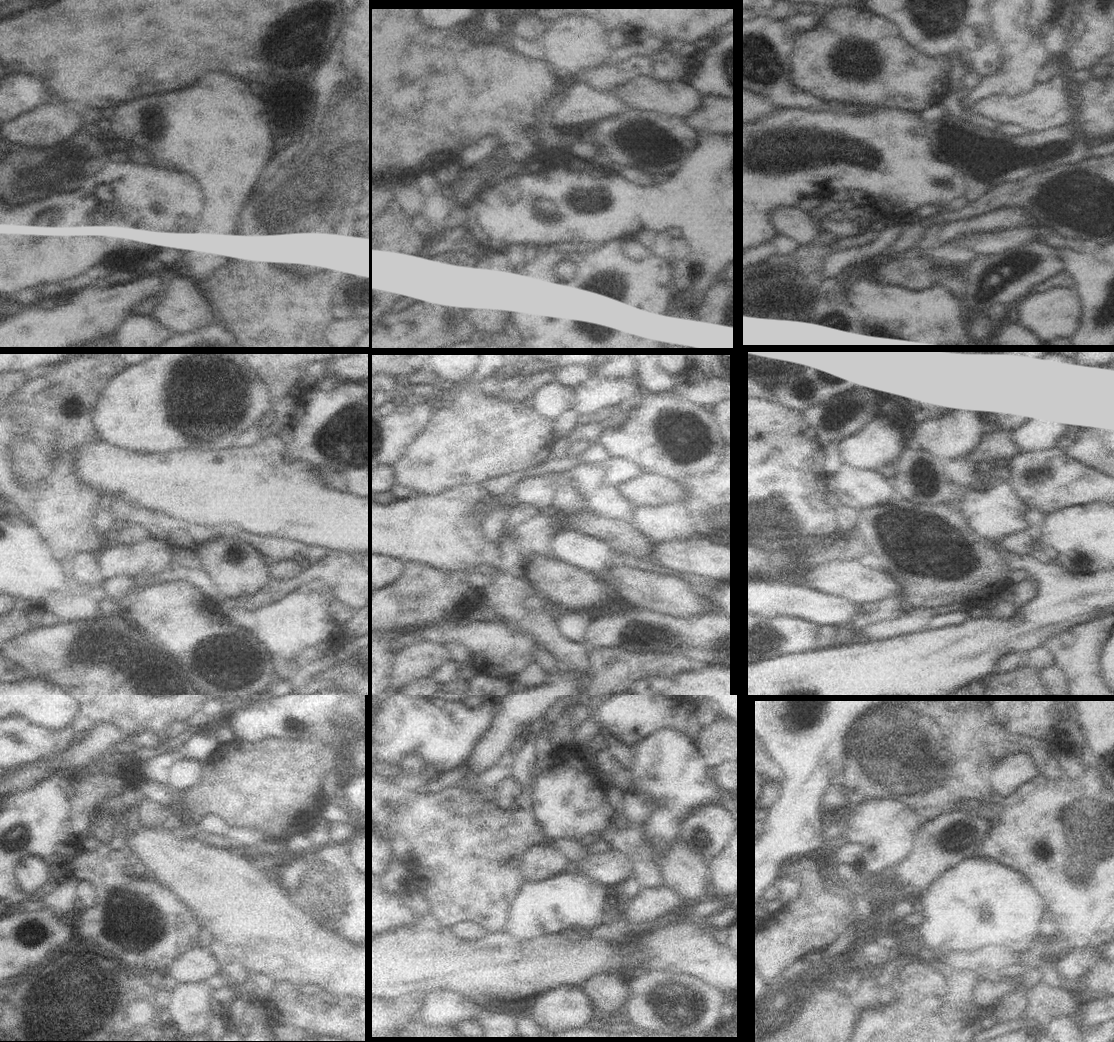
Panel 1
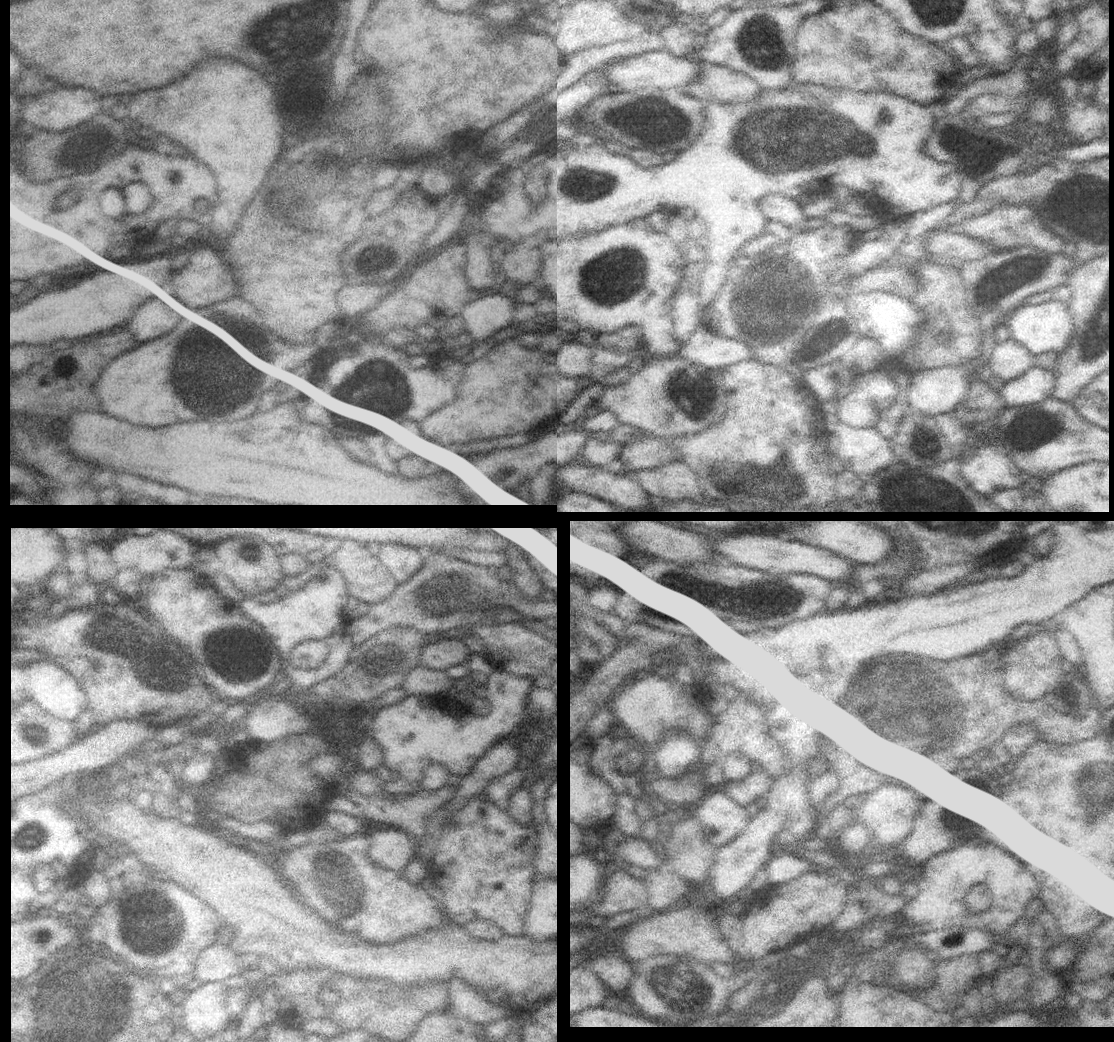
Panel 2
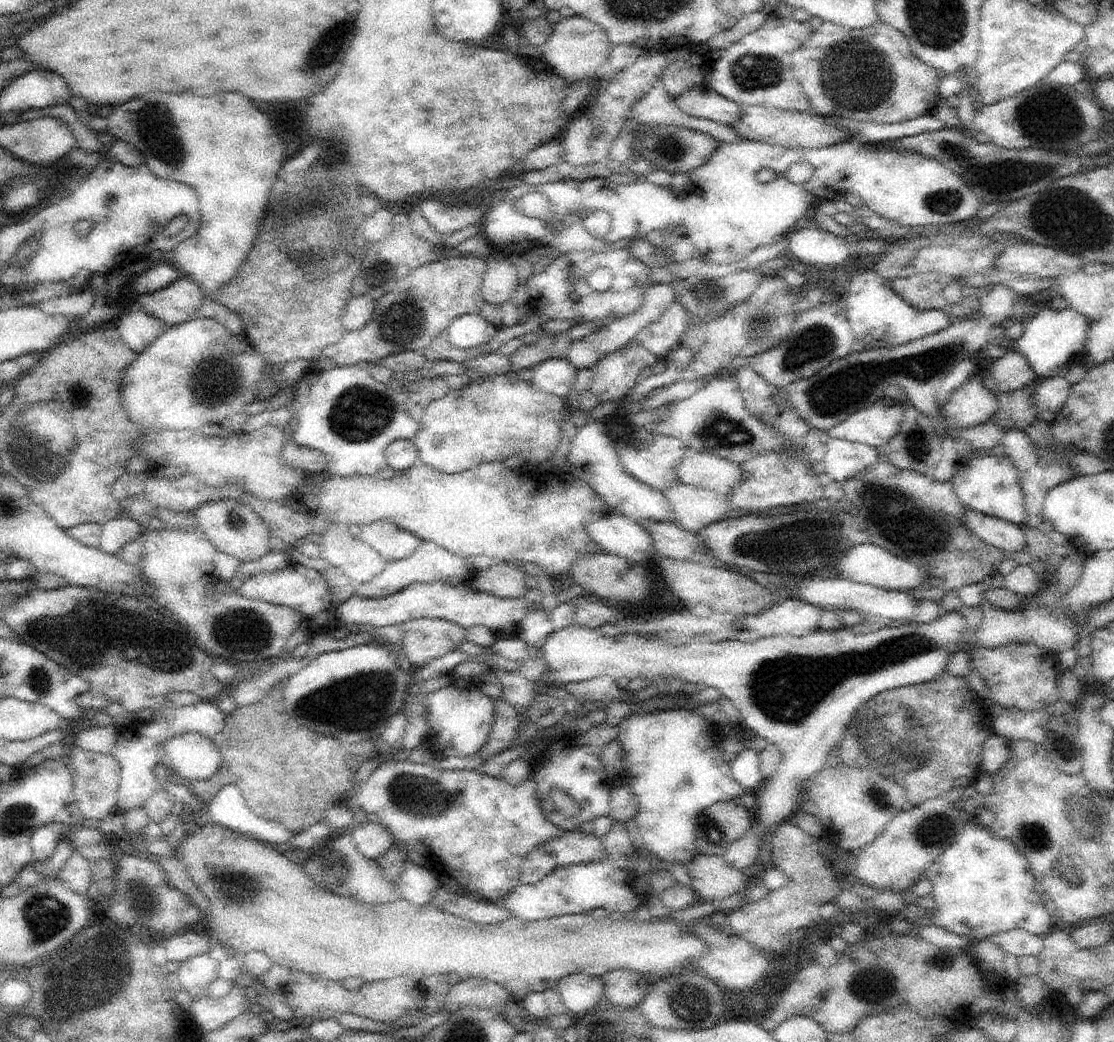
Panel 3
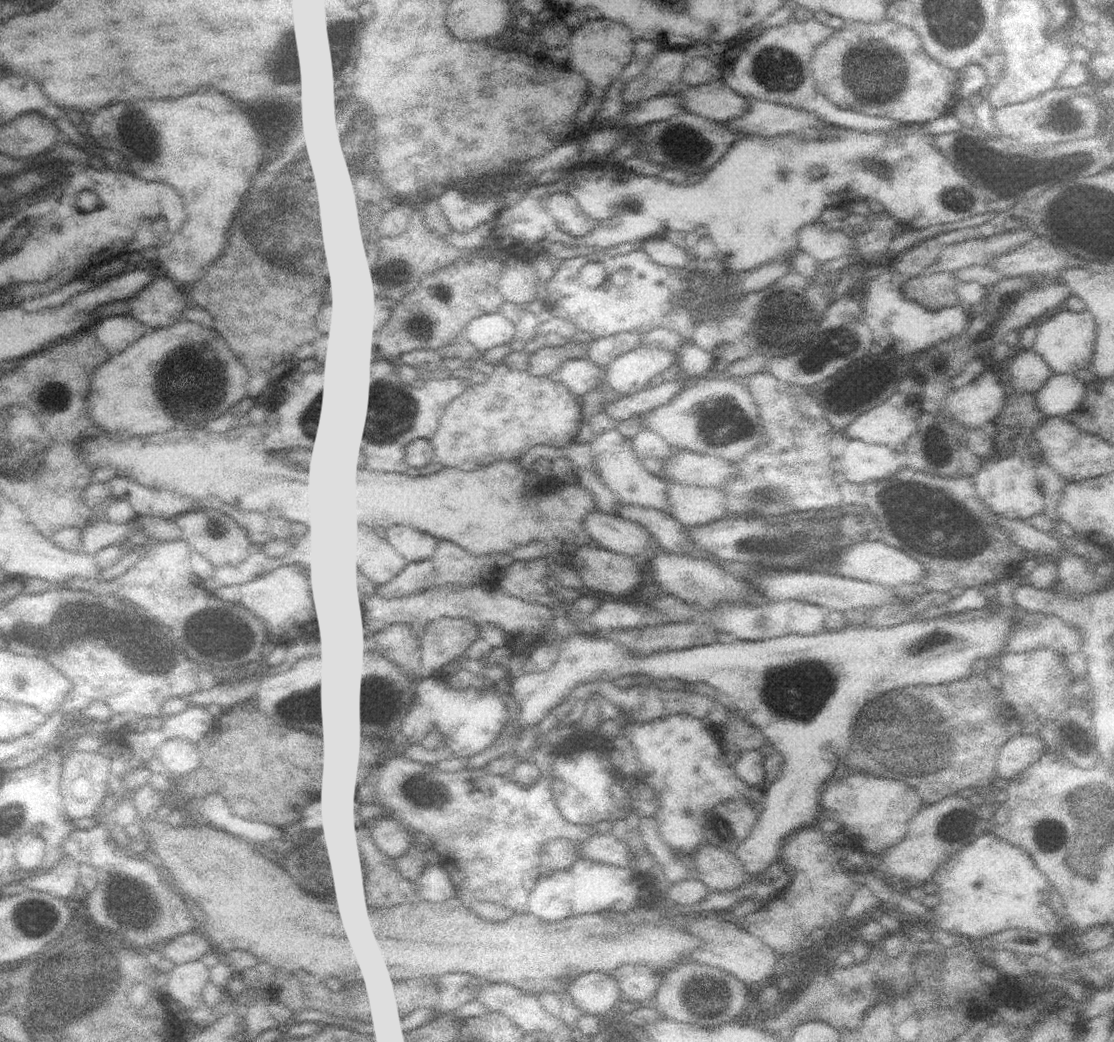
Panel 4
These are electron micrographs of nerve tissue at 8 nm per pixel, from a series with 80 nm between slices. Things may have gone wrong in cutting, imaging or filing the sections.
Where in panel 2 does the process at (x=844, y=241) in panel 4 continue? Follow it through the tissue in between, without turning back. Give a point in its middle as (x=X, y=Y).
(x=776, y=207)

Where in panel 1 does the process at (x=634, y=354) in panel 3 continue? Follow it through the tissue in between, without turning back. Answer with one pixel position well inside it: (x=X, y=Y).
(x=596, y=393)

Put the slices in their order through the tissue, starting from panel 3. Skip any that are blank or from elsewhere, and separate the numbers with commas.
3, 4, 1, 2

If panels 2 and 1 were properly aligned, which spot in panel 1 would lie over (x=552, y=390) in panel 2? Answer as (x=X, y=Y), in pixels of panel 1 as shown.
(x=523, y=435)

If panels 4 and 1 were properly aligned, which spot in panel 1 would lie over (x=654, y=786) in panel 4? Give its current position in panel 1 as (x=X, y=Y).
(x=637, y=797)

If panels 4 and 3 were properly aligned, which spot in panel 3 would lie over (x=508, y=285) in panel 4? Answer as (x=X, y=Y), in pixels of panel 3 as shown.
(x=489, y=286)

